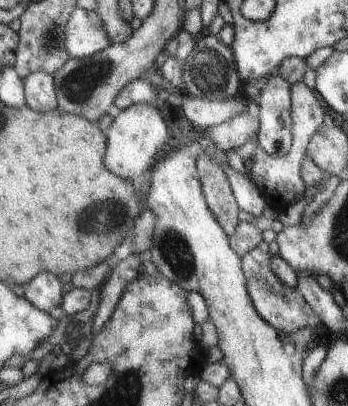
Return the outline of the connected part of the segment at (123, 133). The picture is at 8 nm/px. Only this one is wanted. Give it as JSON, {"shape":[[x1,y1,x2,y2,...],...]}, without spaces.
{"shape":[[140,102,132,104,120,110,112,119,109,128,105,130,107,148,103,164,107,170,111,170,117,176,133,180,135,176,149,171,152,164,157,160,163,144,167,140,167,128,159,116,154,104]]}

